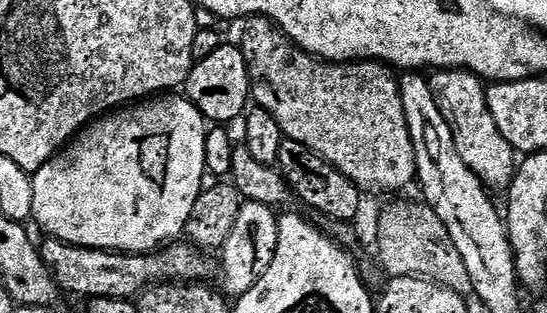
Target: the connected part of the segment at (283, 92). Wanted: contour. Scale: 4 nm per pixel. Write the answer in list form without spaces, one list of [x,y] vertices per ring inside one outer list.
[[[236,16],[230,21],[230,43],[239,48],[247,63],[250,95],[275,120],[286,139],[299,142],[341,171],[352,183],[367,188],[403,186],[415,180],[416,153],[411,151],[405,121],[397,99],[397,88],[382,63],[356,59],[354,62],[320,60],[294,44],[265,16]]]

